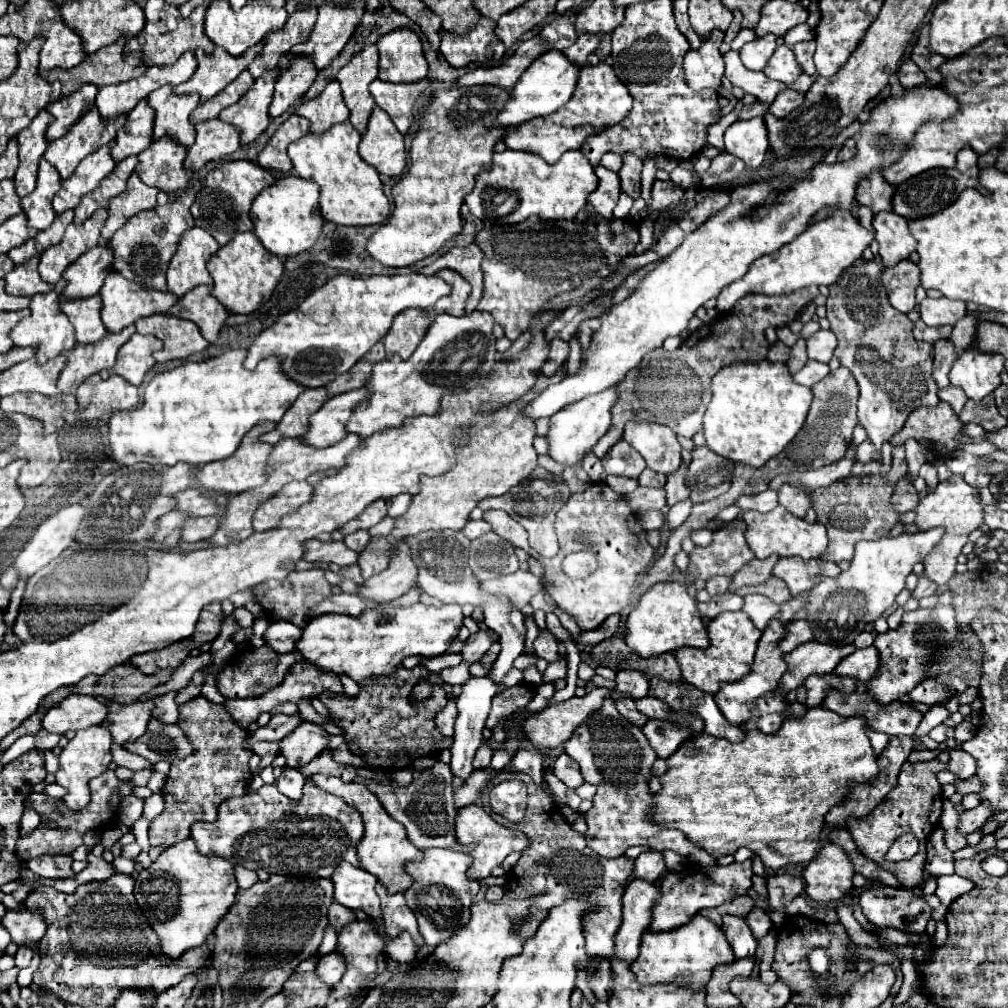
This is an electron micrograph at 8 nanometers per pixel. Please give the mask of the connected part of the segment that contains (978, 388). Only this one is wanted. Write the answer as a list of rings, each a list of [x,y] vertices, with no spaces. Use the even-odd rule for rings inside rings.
[[[974,348],[964,350],[950,370],[950,382],[960,386],[968,398],[980,400],[1000,386],[1004,358]]]

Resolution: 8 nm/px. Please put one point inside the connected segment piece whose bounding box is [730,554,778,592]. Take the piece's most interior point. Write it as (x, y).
(756, 571)

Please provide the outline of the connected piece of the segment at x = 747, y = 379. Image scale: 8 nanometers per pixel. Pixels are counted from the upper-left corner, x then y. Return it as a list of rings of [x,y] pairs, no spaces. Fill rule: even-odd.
[[[760,360],[724,366],[710,384],[712,398],[704,414],[706,446],[732,460],[762,466],[780,454],[800,432],[812,404],[812,390],[794,382],[786,364]]]

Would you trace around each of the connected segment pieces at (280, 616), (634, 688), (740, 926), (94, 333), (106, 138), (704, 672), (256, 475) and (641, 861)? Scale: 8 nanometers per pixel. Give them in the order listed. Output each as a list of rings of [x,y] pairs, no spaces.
[[[318,566],[304,572],[290,572],[284,580],[266,580],[264,584],[256,586],[256,600],[262,604],[262,608],[270,612],[276,620],[292,622],[298,628],[304,628],[304,624],[308,622],[312,606],[330,596],[332,596],[332,586],[324,578],[324,570]]]
[[[620,670],[616,674],[616,688],[620,694],[628,694],[638,700],[648,694],[648,678],[646,674],[638,674],[638,670]]]
[[[724,916],[722,918],[722,932],[724,932],[726,940],[730,942],[736,958],[752,958],[754,956],[758,940],[754,938],[754,934],[748,928],[744,918]]]
[[[90,296],[82,300],[72,300],[62,306],[62,312],[74,326],[74,336],[78,344],[90,344],[102,340],[108,332],[100,320],[100,296]]]
[[[96,108],[86,112],[62,138],[48,144],[44,158],[58,170],[60,178],[66,180],[74,174],[80,160],[84,160],[94,150],[112,142],[116,132],[124,126],[126,116],[116,118],[110,124],[102,124]]]
[[[724,612],[708,624],[710,646],[704,650],[698,648],[680,648],[676,650],[676,660],[682,670],[682,678],[700,688],[702,692],[716,694],[718,684],[722,682],[736,682],[752,668],[756,644],[760,640],[760,630],[744,612]]]
[[[246,436],[242,440],[240,448],[230,458],[224,458],[222,462],[210,462],[210,464],[198,468],[198,474],[196,474],[198,486],[202,486],[210,492],[232,492],[232,494],[260,486],[262,482],[266,482],[266,466],[268,466],[266,456],[270,454],[272,448],[274,448],[272,444],[266,444],[262,440],[254,442],[252,436]]]
[[[650,848],[642,852],[634,862],[634,876],[646,878],[648,882],[656,882],[664,872],[666,872],[666,864],[660,850]]]

